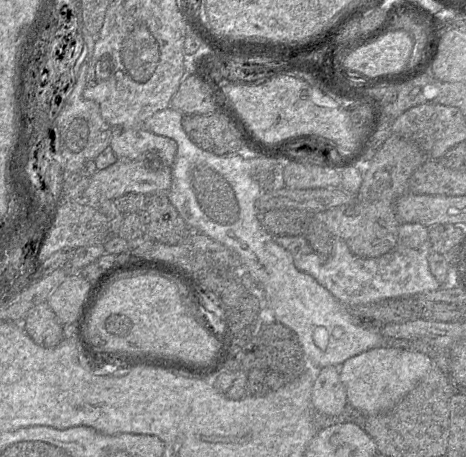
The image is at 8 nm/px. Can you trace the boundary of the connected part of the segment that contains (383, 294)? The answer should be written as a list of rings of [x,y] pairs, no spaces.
[[[400,223],[396,246],[375,258],[354,254],[341,238],[333,238],[330,256],[321,257],[312,251],[296,256],[296,268],[312,276],[346,306],[368,304],[391,298],[412,298],[423,292],[438,290],[441,285],[432,275],[428,258],[432,252],[429,228],[419,223]]]

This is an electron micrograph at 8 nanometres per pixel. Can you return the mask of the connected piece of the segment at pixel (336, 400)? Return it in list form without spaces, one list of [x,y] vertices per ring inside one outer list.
[[[339,366],[317,370],[312,389],[312,406],[320,413],[339,417],[347,405],[346,389],[340,379]]]

